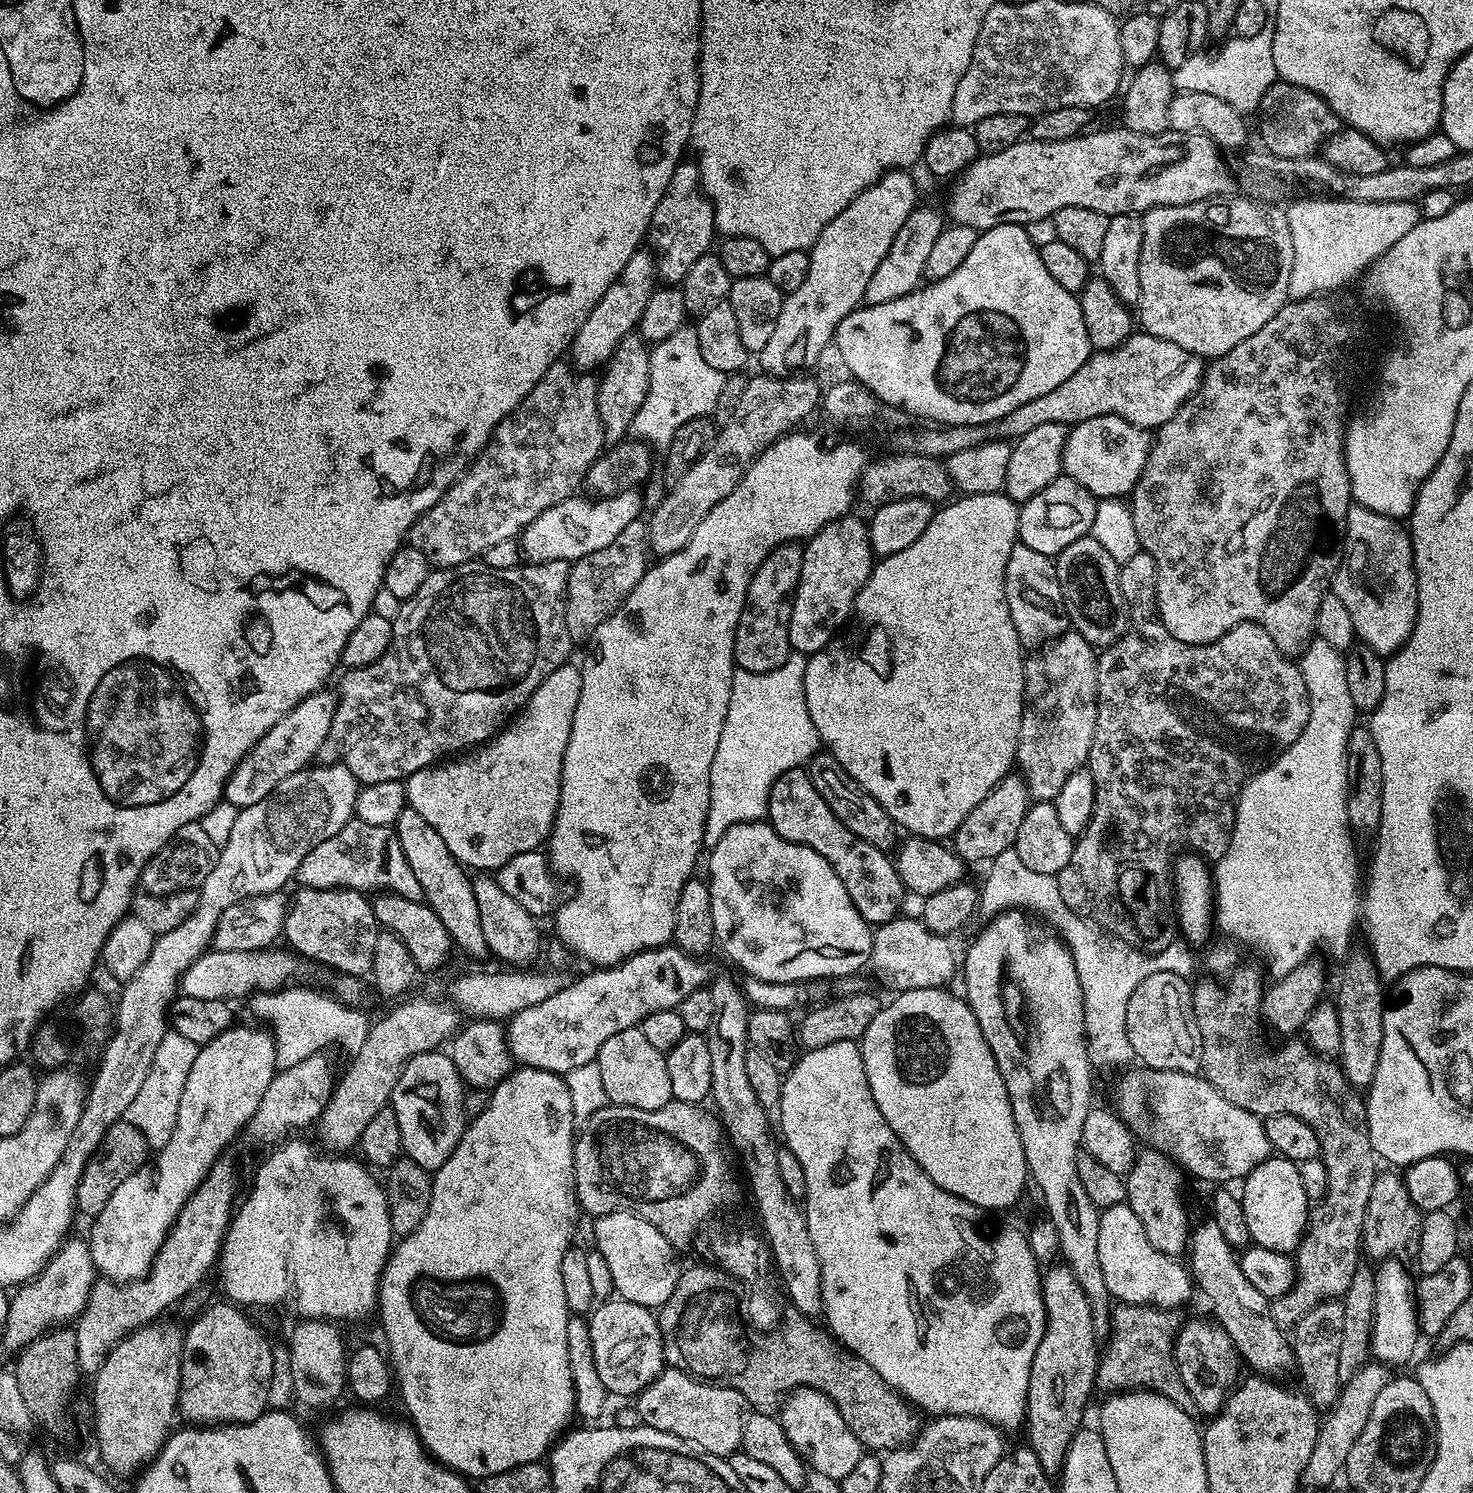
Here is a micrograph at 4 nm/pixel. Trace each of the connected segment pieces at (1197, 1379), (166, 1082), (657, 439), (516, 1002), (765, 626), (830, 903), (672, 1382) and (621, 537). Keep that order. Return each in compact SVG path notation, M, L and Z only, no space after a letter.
M1207 1319L1192 1320L1189 1324L1187 1321L1181 1327L1180 1333L1176 1336L1176 1365L1182 1374L1182 1382L1186 1382L1186 1390L1190 1390L1190 1398L1194 1398L1196 1412L1200 1414L1205 1412L1205 1417L1211 1418L1223 1408L1230 1389L1237 1383L1238 1377L1241 1375L1242 1361L1224 1327L1217 1324L1215 1319Z
M171 1030L164 1033L158 1044L146 1080L123 1117L128 1124L138 1127L146 1138L149 1149L162 1149L170 1140L177 1124L176 1102L180 1100L181 1091L185 1089L186 1077L199 1049L198 1044Z
M692 326L680 328L678 334L670 334L670 338L655 345L651 353L650 386L638 414L634 414L631 435L649 446L664 450L686 422L713 415L712 411L724 392L726 376L702 358L698 334Z
M504 971L508 972L472 972L469 976L460 976L449 986L447 999L468 1018L504 1022L530 1006L538 1006L538 1002L546 1002L550 994L558 994L558 990L570 983L569 977L555 976L552 972Z
M799 543L779 544L758 566L750 586L746 590L746 602L736 627L734 642L734 664L737 669L746 672L769 672L778 670L788 661L792 652L790 642L790 614L798 578L802 574L803 547Z
M767 822L730 826L730 830L726 830L726 834L716 844L711 845L710 852L712 852L712 857L708 860L706 879L710 890L710 906L714 910L716 944L744 971L745 977L753 976L762 982L799 984L820 980L823 976L848 976L851 972L858 971L864 963L867 965L871 961L873 925L867 924L862 918L862 914L858 914L854 902L850 902L850 894L846 894L846 886L842 886L842 878L838 878L838 874L834 874L834 866L830 866L830 862L826 862L826 858L822 858L822 854L810 850L808 846L795 844L782 838Z
M665 1367L658 1378L650 1382L650 1386L638 1393L634 1407L643 1427L674 1434L674 1438L682 1438L701 1452L725 1458L741 1451L742 1430L746 1430L746 1418L750 1411L746 1398L738 1394L738 1390L698 1380L682 1370L669 1367Z
M643 519L630 522L626 530L618 533L618 538L594 554L575 561L568 570L568 596L566 602L566 630L570 630L573 642L587 641L619 608L624 607L624 599L638 586L638 582L650 567L650 537L648 526Z

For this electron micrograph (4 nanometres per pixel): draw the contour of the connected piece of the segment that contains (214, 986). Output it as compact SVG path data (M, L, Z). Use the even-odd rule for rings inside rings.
M209 950L203 952L180 975L179 991L190 998L210 998L211 1000L227 1000L229 1002L236 1002L239 996L248 998L253 994L279 993L289 987L288 980L295 978L298 960L291 951L274 951L276 950L263 952L231 952L230 950L217 952Z

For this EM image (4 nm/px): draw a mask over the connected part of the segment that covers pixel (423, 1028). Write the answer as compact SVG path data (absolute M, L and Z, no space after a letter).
M416 996L413 1000L405 999L403 1002L405 1004L397 1003L395 1006L397 1008L392 1008L389 1010L388 1013L385 1014L384 1017L381 1018L380 1021L373 1023L369 1032L366 1034L366 1040L362 1044L362 1048L358 1050L354 1055L351 1057L352 1062L348 1066L348 1070L345 1072L344 1077L339 1077L339 1080L335 1083L335 1086L332 1090L332 1097L328 1100L328 1105L324 1107L322 1110L322 1114L320 1115L318 1121L318 1129L320 1128L320 1136L322 1139L325 1140L327 1147L332 1150L352 1150L359 1145L360 1139L362 1138L362 1130L366 1130L366 1125L369 1124L370 1118L374 1118L374 1114L378 1114L378 1110L382 1110L383 1108L389 1107L390 1101L392 1099L392 1091L394 1090L394 1086L398 1082L398 1078L402 1074L402 1070L404 1069L404 1064L406 1062L410 1062L410 1058L412 1056L417 1056L420 1052L435 1052L437 1049L441 1047L440 1044L449 1039L457 1031L458 1023L456 1024L456 1016L458 1017L458 1012L455 1007L447 999L441 998L441 1000L435 1000L432 996Z

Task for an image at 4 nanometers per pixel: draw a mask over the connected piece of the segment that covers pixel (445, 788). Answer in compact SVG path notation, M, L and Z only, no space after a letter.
M569 662L558 666L558 670L549 672L548 677L538 686L538 690L534 690L534 694L530 697L527 704L511 720L507 721L504 727L483 746L477 747L475 750L465 751L455 758L448 758L443 762L437 762L431 768L418 770L415 774L409 776L407 780L403 781L404 798L407 807L418 810L418 814L422 814L422 818L426 818L426 822L430 822L430 826L434 826L434 830L438 830L438 834L442 837L442 842L446 842L450 854L454 854L454 858L459 864L464 865L465 869L473 870L472 868L480 868L476 870L495 870L506 862L510 862L510 858L518 858L518 854L537 851L547 841L548 837L551 836L554 818L556 817L556 811L560 802L562 762L566 758L566 746L570 742L570 726L574 726L574 710L578 710L578 698L582 694L582 671L577 665L575 668L574 664Z

